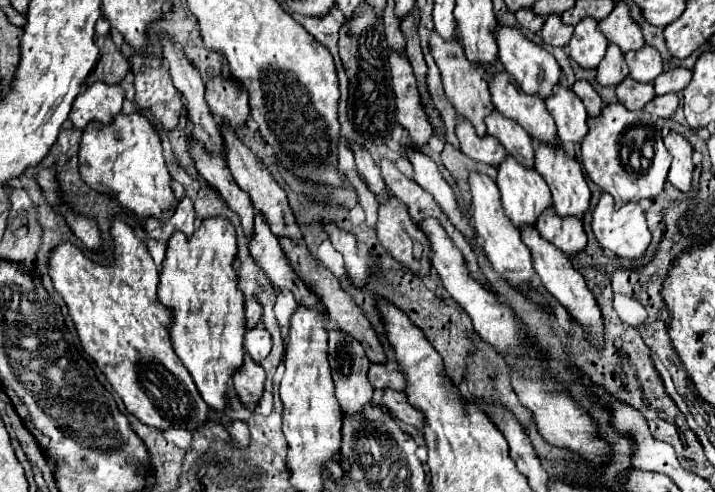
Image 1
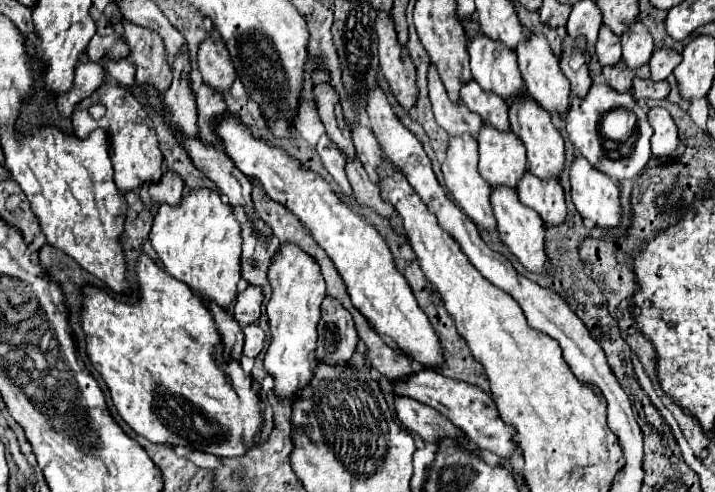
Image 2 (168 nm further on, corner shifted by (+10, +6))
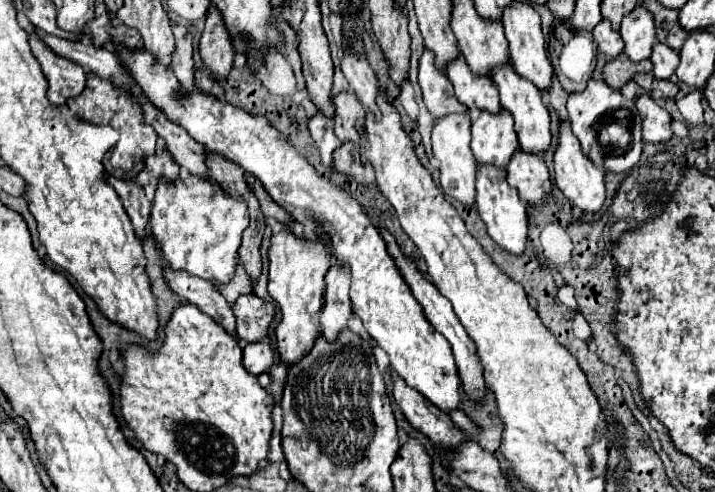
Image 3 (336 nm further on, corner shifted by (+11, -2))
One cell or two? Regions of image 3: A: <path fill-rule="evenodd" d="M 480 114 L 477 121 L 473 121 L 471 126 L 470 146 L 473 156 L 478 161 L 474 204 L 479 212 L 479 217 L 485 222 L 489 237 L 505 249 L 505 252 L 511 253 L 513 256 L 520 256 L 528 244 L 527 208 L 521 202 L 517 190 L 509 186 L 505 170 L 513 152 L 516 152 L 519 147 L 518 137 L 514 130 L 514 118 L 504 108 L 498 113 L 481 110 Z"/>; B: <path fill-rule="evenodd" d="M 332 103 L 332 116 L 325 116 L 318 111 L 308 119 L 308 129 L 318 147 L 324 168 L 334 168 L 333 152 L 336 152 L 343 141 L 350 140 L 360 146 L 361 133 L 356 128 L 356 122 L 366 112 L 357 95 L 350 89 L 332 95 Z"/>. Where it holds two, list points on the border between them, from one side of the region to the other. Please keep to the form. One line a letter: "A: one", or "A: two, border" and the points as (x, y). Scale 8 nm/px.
A: two, border (478, 164), (492, 163), (504, 169)
B: two, border (332, 116), (333, 132), (342, 141)

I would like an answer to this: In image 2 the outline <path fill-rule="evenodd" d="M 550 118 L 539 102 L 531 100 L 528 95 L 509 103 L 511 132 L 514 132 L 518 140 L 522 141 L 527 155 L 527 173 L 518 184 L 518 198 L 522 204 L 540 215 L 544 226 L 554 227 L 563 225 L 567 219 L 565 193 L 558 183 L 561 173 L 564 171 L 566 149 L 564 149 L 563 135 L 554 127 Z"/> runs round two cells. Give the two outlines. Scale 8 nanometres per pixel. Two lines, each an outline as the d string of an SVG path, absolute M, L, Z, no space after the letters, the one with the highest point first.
M528 95L514 99L509 103L511 132L514 132L514 135L522 141L524 148L526 148L527 172L542 180L559 180L562 171L564 171L566 149L564 149L563 135L554 127L550 118L550 115L545 109L542 109L539 102L531 100Z
M527 172L518 184L517 192L521 203L536 211L544 226L563 225L566 221L565 193L557 179L542 180Z

